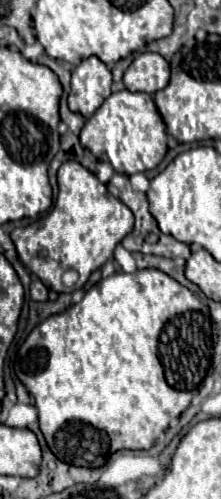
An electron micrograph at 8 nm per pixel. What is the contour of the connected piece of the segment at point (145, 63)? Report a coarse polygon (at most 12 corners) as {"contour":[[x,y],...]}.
{"contour":[[142,52],[124,72],[130,92],[154,94],[170,80],[170,64]]}

